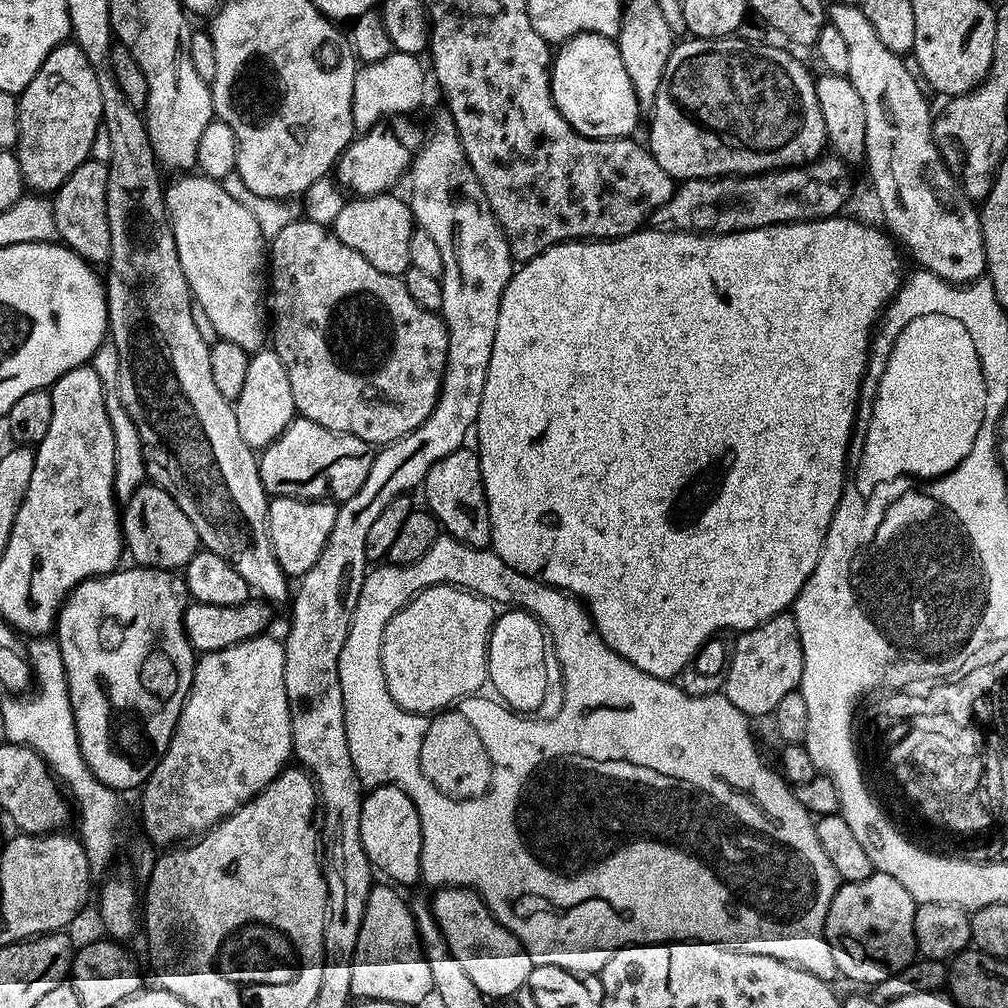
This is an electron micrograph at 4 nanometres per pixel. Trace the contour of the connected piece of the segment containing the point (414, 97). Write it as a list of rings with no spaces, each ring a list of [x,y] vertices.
[[[393,51],[384,59],[376,63],[361,65],[354,78],[354,120],[357,131],[370,131],[376,124],[379,124],[393,116],[411,115],[422,102],[426,92],[426,78],[428,79],[427,69],[421,64],[422,60],[414,55],[405,52]]]

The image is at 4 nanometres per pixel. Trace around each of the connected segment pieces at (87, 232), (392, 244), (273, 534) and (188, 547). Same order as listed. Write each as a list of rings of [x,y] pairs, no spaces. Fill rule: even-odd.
[[[90,158],[82,162],[82,166],[78,166],[78,170],[74,170],[74,174],[70,174],[70,178],[66,178],[66,182],[62,182],[62,186],[51,197],[57,237],[67,248],[74,250],[93,266],[107,265],[110,258],[110,218],[106,214],[107,177],[107,163]]]
[[[396,194],[349,199],[342,210],[338,210],[338,218],[334,218],[330,227],[350,250],[358,250],[370,266],[378,266],[382,274],[403,277],[410,267],[410,238],[414,227],[412,205],[407,199],[399,200],[392,195]]]
[[[277,496],[268,506],[268,533],[272,543],[274,558],[278,558],[278,566],[289,578],[304,576],[318,562],[318,554],[322,546],[326,546],[326,538],[330,530],[334,530],[334,518],[337,505],[332,502],[304,500],[297,502],[294,498]]]
[[[151,482],[140,485],[123,505],[122,531],[127,555],[133,556],[141,568],[183,570],[192,561],[202,545],[190,518],[182,514],[178,502],[166,490]]]

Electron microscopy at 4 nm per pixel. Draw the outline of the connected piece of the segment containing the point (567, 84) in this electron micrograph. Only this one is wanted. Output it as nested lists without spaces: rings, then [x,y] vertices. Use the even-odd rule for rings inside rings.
[[[593,32],[571,36],[555,49],[552,97],[562,118],[566,118],[576,132],[595,140],[631,137],[642,115],[634,86],[630,86],[630,74],[626,74],[622,62],[619,43],[613,37]]]

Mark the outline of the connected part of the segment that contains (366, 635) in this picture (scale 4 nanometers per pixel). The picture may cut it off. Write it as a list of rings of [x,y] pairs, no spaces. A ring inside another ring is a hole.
[[[441,535],[418,562],[403,566],[376,566],[365,576],[358,606],[352,615],[352,625],[346,634],[342,654],[338,658],[338,678],[342,682],[346,742],[350,742],[350,758],[354,758],[354,770],[361,785],[371,790],[381,784],[396,784],[409,795],[417,808],[418,818],[421,820],[420,875],[423,883],[472,889],[484,900],[493,918],[516,936],[528,952],[533,965],[545,964],[581,974],[599,974],[619,948],[629,948],[632,944],[703,942],[731,946],[746,954],[766,954],[770,958],[778,958],[782,962],[806,970],[823,980],[832,982],[837,979],[834,954],[824,940],[824,923],[830,910],[830,902],[841,886],[840,875],[830,863],[826,850],[822,850],[822,842],[818,842],[813,814],[798,800],[795,791],[783,775],[773,765],[772,769],[770,765],[764,764],[759,750],[756,749],[756,740],[748,729],[749,717],[740,712],[738,706],[731,704],[722,694],[691,696],[684,692],[679,683],[659,680],[657,676],[646,674],[638,670],[638,666],[626,662],[626,658],[622,658],[614,650],[610,650],[610,646],[606,646],[606,642],[598,634],[596,624],[588,614],[587,607],[577,597],[565,594],[560,589],[531,576],[522,575],[506,562],[502,562],[502,558],[498,558],[491,550],[467,548],[451,536]],[[492,600],[508,600],[508,604],[518,603],[522,609],[532,608],[532,612],[540,612],[540,616],[544,616],[544,612],[558,610],[570,621],[570,634],[564,635],[564,648],[558,650],[562,679],[561,714],[550,726],[541,725],[530,715],[517,713],[516,716],[506,716],[504,712],[500,712],[500,716],[508,720],[508,728],[514,728],[510,730],[510,744],[514,746],[514,750],[508,750],[506,758],[516,760],[516,764],[522,760],[524,772],[490,772],[488,792],[478,794],[478,772],[428,772],[432,778],[432,784],[428,784],[428,776],[424,776],[424,780],[416,776],[416,748],[420,748],[420,736],[424,736],[424,720],[416,720],[416,716],[404,716],[404,712],[400,712],[400,708],[396,708],[396,704],[392,704],[388,699],[388,693],[384,692],[384,683],[381,683],[380,653],[382,670],[388,674],[390,690],[394,692],[396,700],[406,708],[428,710],[458,696],[458,700],[469,701],[472,701],[472,698],[486,698],[486,702],[494,699],[506,704],[508,710],[516,704],[516,694],[510,696],[506,690],[498,688],[498,682],[494,678],[484,678],[482,654],[488,654],[488,648],[484,644],[490,644],[490,638],[494,638],[498,620],[496,606]],[[524,730],[528,730],[530,734],[524,738],[532,740],[534,734],[534,744],[530,742],[530,748],[524,746],[526,752],[522,756],[520,752],[516,752],[518,740],[514,734]]]

